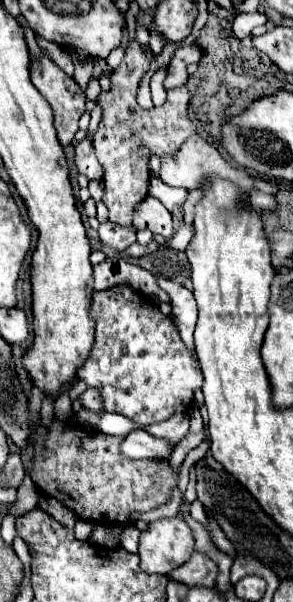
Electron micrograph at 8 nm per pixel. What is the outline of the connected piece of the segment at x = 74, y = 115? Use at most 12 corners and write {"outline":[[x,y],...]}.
{"outline":[[47,55],[31,81],[53,107],[57,137],[69,145],[85,93]]}

